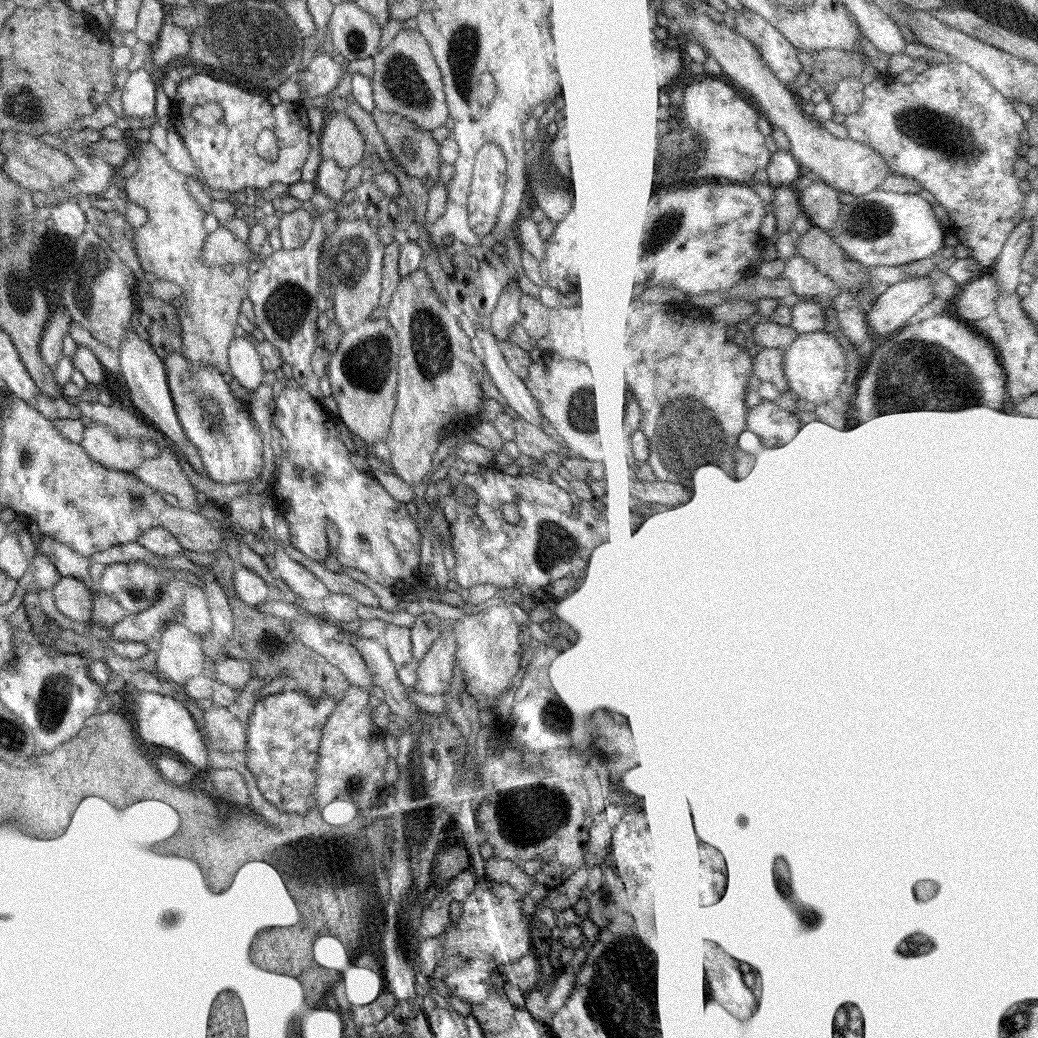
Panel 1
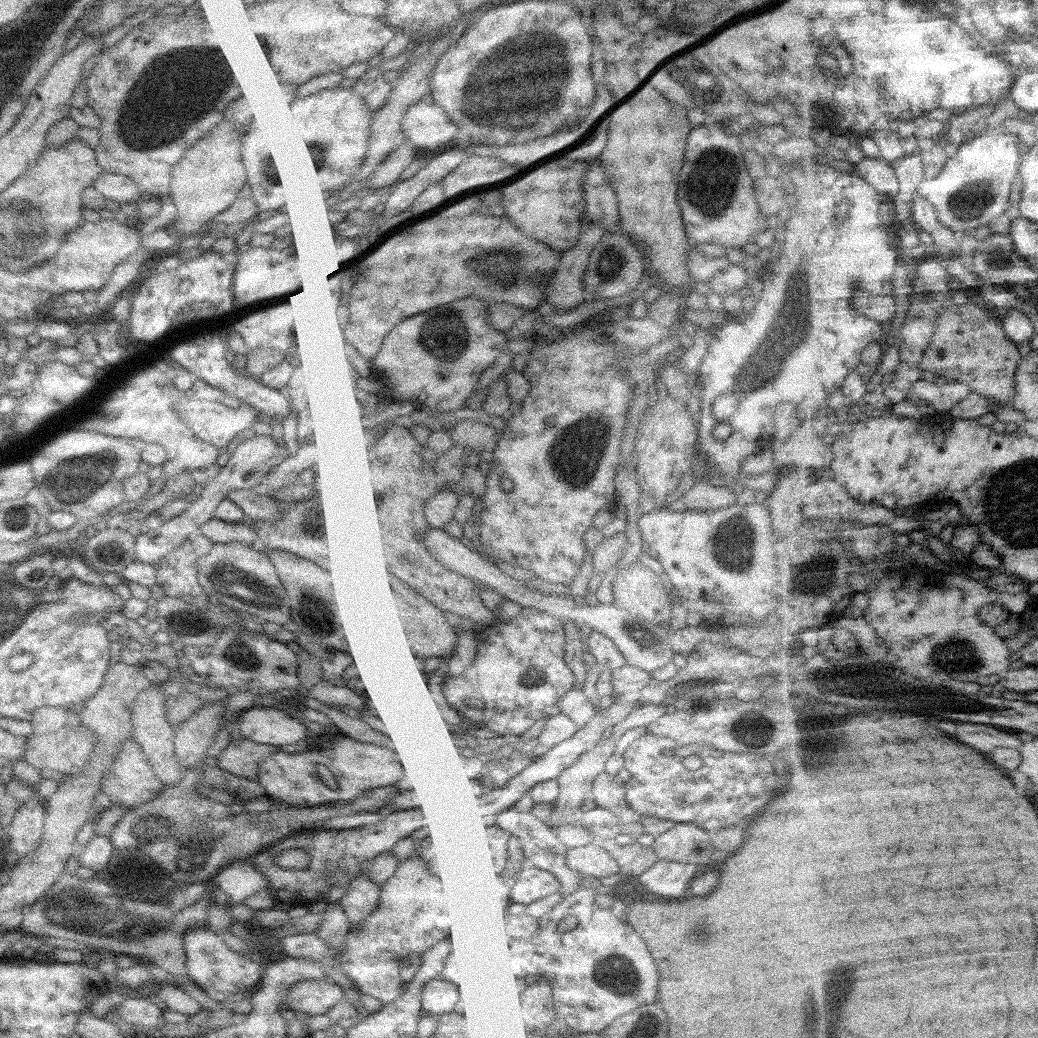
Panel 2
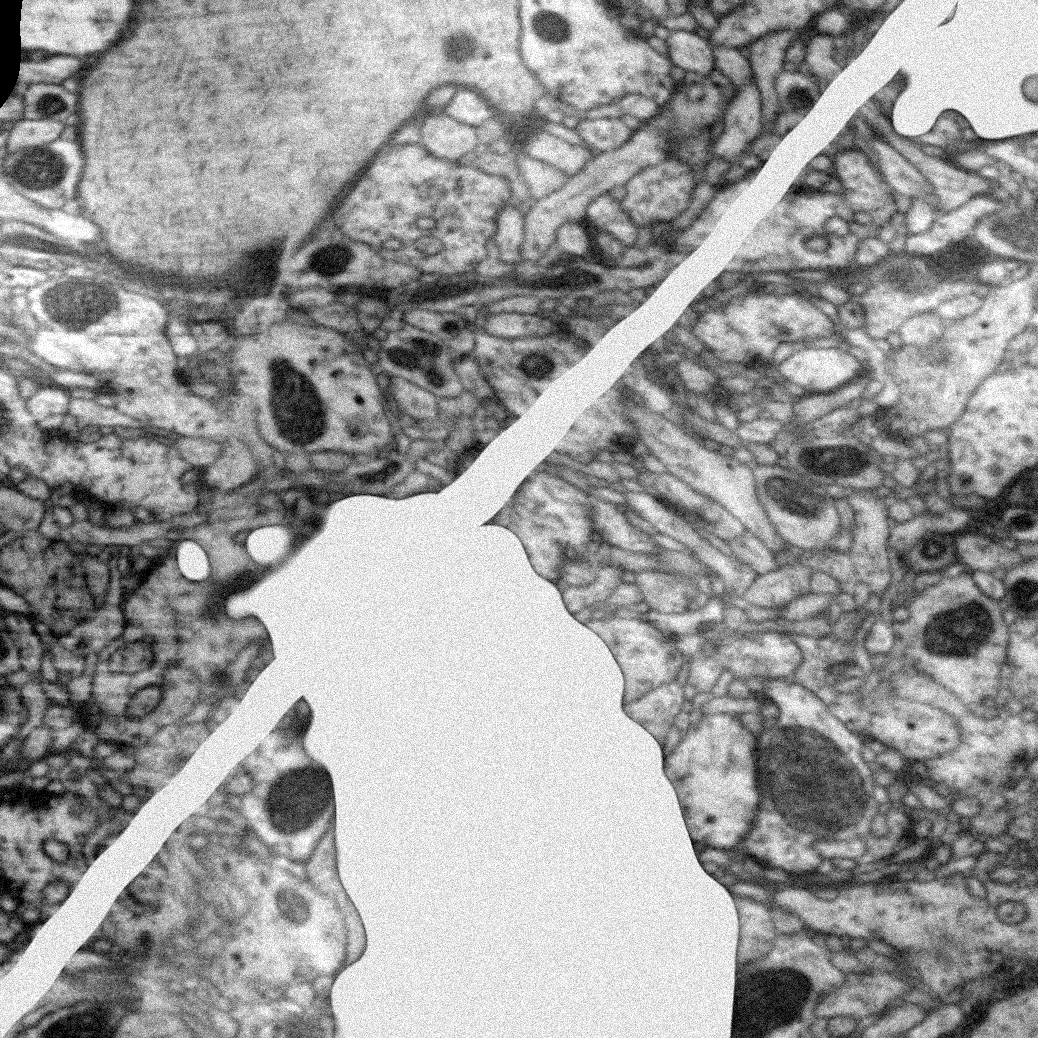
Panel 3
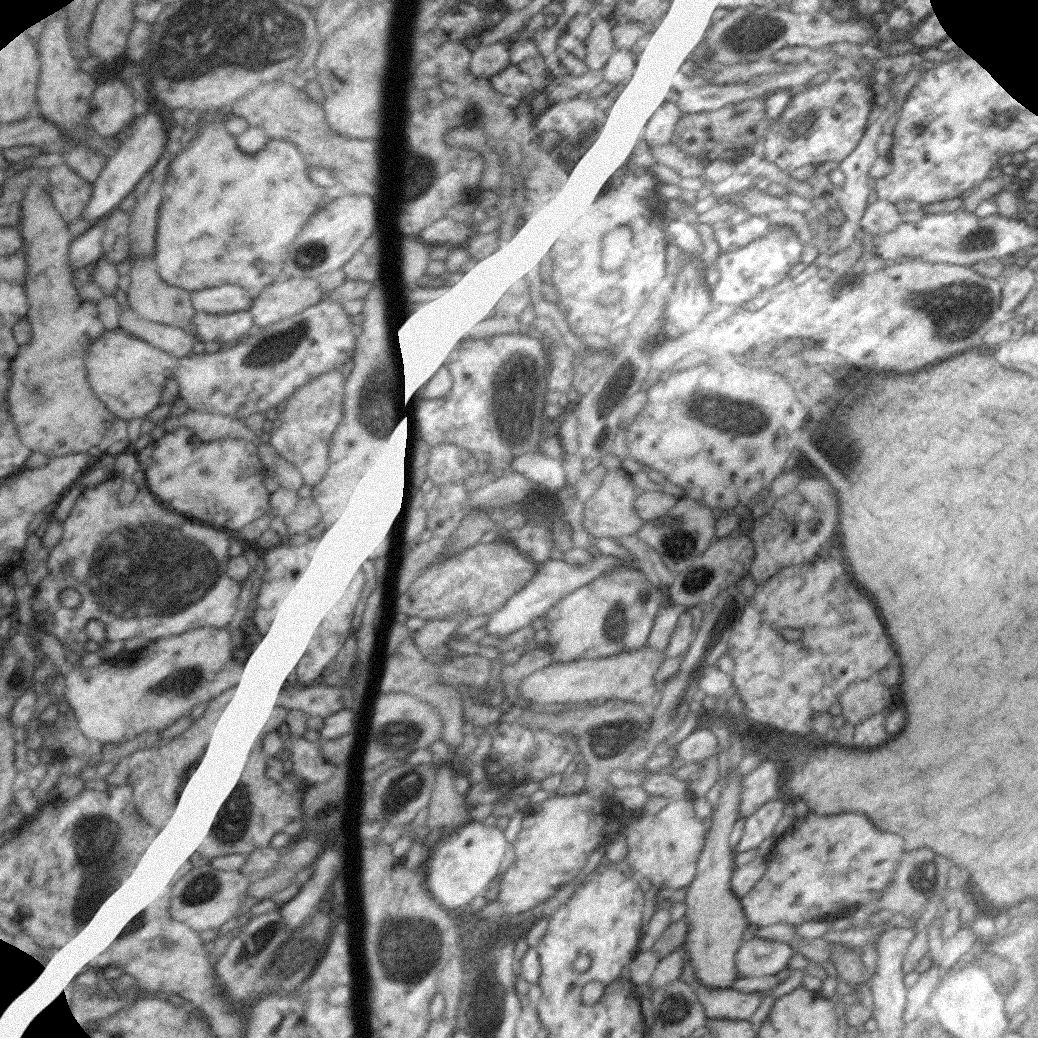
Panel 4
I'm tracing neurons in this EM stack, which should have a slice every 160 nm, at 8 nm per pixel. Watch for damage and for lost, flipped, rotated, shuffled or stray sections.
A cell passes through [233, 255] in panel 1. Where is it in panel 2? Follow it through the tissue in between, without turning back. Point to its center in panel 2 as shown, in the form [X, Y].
[152, 732]

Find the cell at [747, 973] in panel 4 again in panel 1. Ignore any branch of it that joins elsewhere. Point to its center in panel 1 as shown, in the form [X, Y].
[8, 555]

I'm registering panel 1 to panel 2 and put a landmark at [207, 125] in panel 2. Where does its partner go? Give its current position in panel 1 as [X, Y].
[912, 166]

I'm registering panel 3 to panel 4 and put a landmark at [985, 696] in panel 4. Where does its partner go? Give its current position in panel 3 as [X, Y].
[372, 50]

